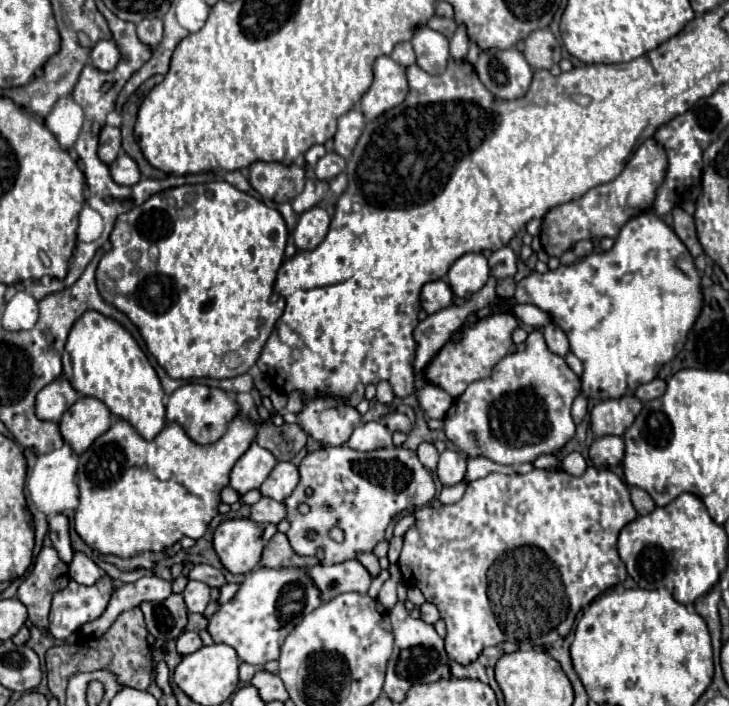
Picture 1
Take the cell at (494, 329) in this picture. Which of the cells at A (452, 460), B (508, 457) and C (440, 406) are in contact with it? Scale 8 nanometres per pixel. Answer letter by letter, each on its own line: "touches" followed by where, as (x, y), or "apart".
A: apart
B: touches (483, 378)
C: touches (443, 389)

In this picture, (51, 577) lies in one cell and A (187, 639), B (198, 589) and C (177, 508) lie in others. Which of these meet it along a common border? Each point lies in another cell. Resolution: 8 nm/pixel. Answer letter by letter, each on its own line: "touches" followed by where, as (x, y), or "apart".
A: apart
B: apart
C: apart

